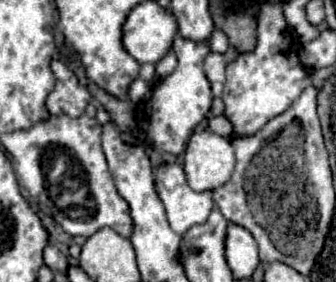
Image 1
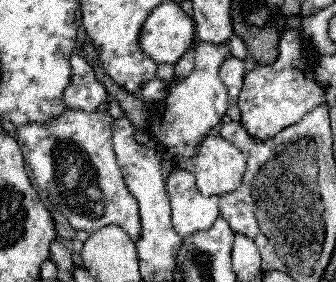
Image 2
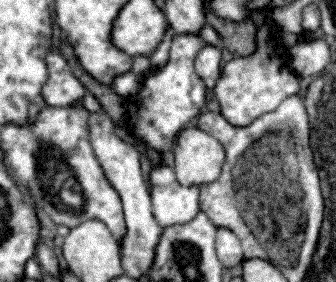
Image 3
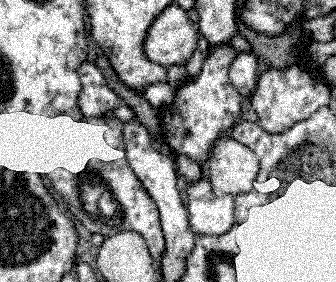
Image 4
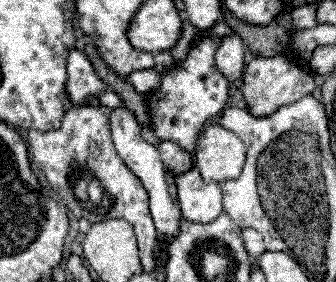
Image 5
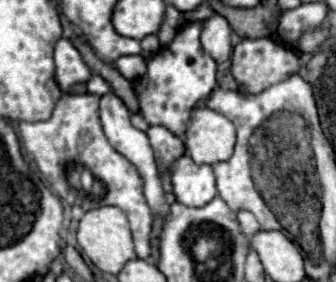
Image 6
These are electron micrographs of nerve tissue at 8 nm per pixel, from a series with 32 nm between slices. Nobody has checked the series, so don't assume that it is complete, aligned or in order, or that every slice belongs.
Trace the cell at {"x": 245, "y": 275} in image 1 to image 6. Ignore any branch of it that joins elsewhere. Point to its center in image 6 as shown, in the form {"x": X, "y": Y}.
{"x": 251, "y": 226}

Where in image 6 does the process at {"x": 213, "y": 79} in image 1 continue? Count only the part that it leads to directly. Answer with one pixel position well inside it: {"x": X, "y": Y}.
{"x": 216, "y": 36}

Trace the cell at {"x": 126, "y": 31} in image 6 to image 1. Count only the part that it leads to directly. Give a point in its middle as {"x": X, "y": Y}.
{"x": 149, "y": 32}

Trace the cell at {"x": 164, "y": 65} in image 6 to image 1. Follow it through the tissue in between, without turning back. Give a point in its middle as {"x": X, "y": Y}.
{"x": 179, "y": 104}

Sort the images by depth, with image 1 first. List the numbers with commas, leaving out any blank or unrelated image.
1, 2, 3, 4, 5, 6

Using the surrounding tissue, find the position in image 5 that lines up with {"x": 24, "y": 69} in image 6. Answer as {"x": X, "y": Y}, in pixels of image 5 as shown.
{"x": 36, "y": 79}

